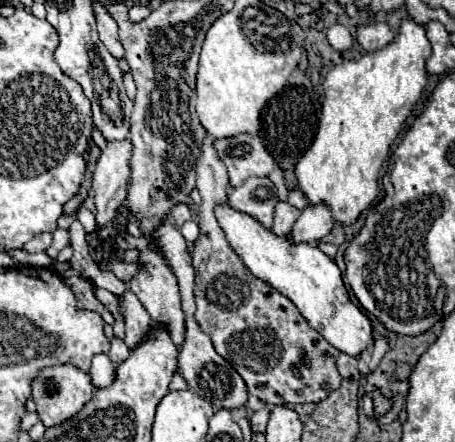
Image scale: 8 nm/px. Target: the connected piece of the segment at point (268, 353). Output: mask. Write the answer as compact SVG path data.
M205 136L203 154L197 162L197 190L201 194L201 206L199 206L199 228L201 228L199 236L201 238L195 240L195 248L193 248L195 302L197 302L195 320L201 326L201 330L211 336L217 354L229 360L231 366L241 374L241 378L247 384L249 394L255 394L265 404L273 404L273 406L321 402L341 384L341 376L335 366L339 350L331 348L331 344L327 344L327 340L323 340L323 336L319 336L319 332L315 332L307 324L307 320L299 316L299 310L295 308L295 304L291 304L289 298L285 298L281 292L277 292L273 286L265 284L263 280L255 278L249 272L249 268L241 262L241 258L235 254L235 250L227 244L225 232L221 230L213 212L215 204L225 202L227 184L229 184L229 176L217 152L213 150L213 138Z

